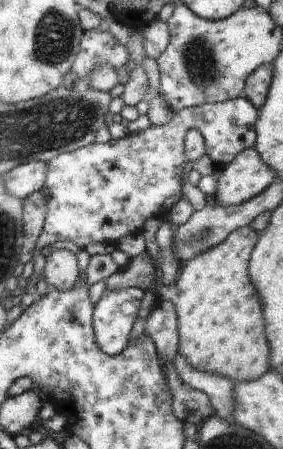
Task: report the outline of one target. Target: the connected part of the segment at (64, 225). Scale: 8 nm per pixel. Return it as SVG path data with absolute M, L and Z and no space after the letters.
M241 95L235 99L227 100L221 103L204 103L197 107L186 107L182 110L174 112L171 119L165 125L152 125L150 128L139 133L130 133L122 138L110 139L105 143L90 143L88 146L77 148L72 152L63 152L55 157L52 157L47 162L44 183L44 194L47 198L47 213L45 223L43 224L43 229L41 230L40 236L37 238L37 243L35 244L35 250L42 250L45 246L48 246L48 244L52 244L56 241L62 242L63 240L74 242L74 244L76 244L80 250L84 250L88 244L94 242L100 242L100 244L102 244L102 242L106 242L116 245L122 236L140 233L142 226L144 226L144 222L146 222L146 220L148 220L148 218L151 216L164 219L169 210L183 197L180 190L180 177L187 162L185 156L186 133L190 129L196 129L198 132L200 132L205 140L207 155L210 159L212 159L216 169L219 169L222 166L226 166L228 163L231 163L239 152L255 146L255 122L257 121L258 115L259 109L257 109L248 99Z

